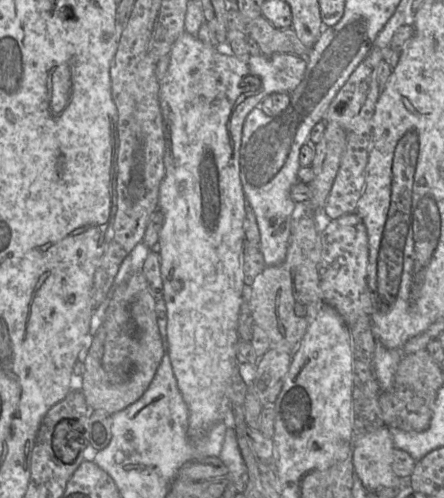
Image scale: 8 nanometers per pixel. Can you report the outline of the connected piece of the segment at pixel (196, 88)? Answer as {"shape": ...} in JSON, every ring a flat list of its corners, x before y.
{"shape":[[187,32,173,44,170,52,170,64,166,76,160,82,159,101,162,110,166,148,164,154,165,176,159,188,158,208,163,213,164,221,159,233,158,245,155,249,160,255,161,277,163,281,163,299,167,308,167,341,168,355,178,388,189,410,189,435,200,436,214,424,230,417,229,386,237,372,236,344,239,340,237,327,241,305,244,301,243,252,245,249,244,219,246,218,247,201,240,179,240,144,242,129,247,115,261,101,273,93,291,93,301,82,306,70,306,57,294,54,261,54,249,58,240,58,232,54,224,54,215,48,205,45,196,35]]}

